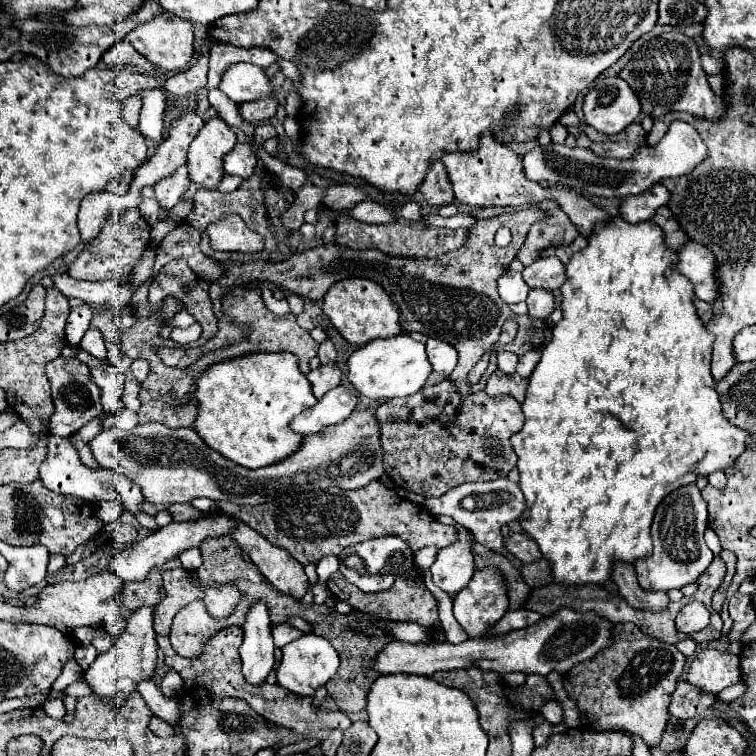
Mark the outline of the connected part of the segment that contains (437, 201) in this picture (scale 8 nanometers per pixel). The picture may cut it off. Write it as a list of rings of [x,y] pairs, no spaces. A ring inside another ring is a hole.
[[[436,161],[430,165],[426,179],[420,185],[420,191],[424,193],[426,201],[434,207],[442,207],[454,201],[452,183],[448,183],[448,173],[444,171],[442,161]]]

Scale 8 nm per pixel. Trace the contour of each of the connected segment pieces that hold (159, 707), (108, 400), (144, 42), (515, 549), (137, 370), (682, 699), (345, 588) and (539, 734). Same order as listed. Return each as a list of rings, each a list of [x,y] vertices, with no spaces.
[[[142,681],[138,685],[140,695],[146,699],[148,707],[152,709],[152,713],[160,719],[164,719],[166,723],[170,723],[172,727],[176,727],[180,723],[180,701],[176,697],[166,697],[162,695],[162,691],[154,685],[154,681]]]
[[[104,363],[100,367],[92,367],[90,369],[90,377],[102,389],[104,411],[108,415],[116,415],[118,411],[122,411],[124,403],[120,401],[120,397],[122,397],[124,375],[112,363]]]
[[[164,13],[164,15],[156,15],[152,21],[138,25],[136,29],[132,29],[128,33],[128,41],[132,43],[132,47],[144,55],[148,61],[152,61],[156,67],[162,67],[166,71],[182,71],[184,67],[188,67],[194,47],[192,47],[192,23],[188,23],[186,19],[180,19],[172,13]]]
[[[512,533],[508,537],[508,543],[506,543],[506,549],[516,555],[522,563],[534,563],[538,559],[542,559],[542,553],[540,553],[540,547],[536,541],[532,541],[526,533]]]
[[[134,359],[132,363],[132,373],[136,377],[136,381],[144,381],[148,377],[148,371],[150,371],[150,363],[146,359]]]
[[[678,681],[676,691],[672,693],[672,703],[670,703],[670,715],[676,719],[690,719],[698,717],[704,711],[708,711],[716,703],[714,695],[704,695],[704,691],[692,687],[688,681]]]
[[[410,569],[408,573],[396,577],[394,585],[390,589],[386,589],[386,591],[380,591],[380,593],[364,593],[356,585],[348,583],[344,579],[344,575],[340,575],[340,571],[336,571],[328,579],[328,589],[336,599],[348,601],[356,611],[362,611],[362,613],[368,613],[368,615],[374,615],[374,617],[382,617],[382,619],[390,619],[390,621],[412,621],[412,623],[420,623],[420,625],[424,625],[428,629],[440,625],[438,601],[430,593],[430,589],[424,585],[422,573],[418,569]]]
[[[544,721],[544,723],[536,725],[536,727],[534,727],[534,731],[532,731],[534,745],[536,745],[536,747],[540,747],[542,743],[546,743],[546,741],[548,741],[548,737],[550,737],[550,735],[560,733],[560,731],[564,731],[564,725],[562,725],[562,723],[560,723],[560,725],[552,725],[552,723]]]

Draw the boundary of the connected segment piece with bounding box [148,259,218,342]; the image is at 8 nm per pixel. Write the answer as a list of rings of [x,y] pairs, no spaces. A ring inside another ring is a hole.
[[[176,259],[160,269],[150,285],[150,303],[154,309],[160,309],[160,303],[166,295],[174,295],[176,299],[184,301],[186,311],[194,315],[194,319],[202,325],[200,339],[212,339],[218,331],[218,319],[212,311],[212,301],[208,293],[198,285],[196,273],[190,271],[184,259]]]

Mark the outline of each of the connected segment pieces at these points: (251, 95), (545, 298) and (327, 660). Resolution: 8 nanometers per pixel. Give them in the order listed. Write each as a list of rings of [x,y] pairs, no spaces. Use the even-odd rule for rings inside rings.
[[[250,63],[232,65],[224,73],[218,89],[224,91],[236,103],[256,101],[272,95],[268,75],[258,65],[250,65]]]
[[[530,289],[526,303],[528,303],[528,315],[536,319],[548,319],[550,313],[554,311],[554,297],[550,291],[544,289]]]
[[[308,633],[282,647],[282,663],[278,667],[278,685],[282,685],[284,689],[288,689],[296,695],[302,695],[302,697],[314,695],[314,691],[318,687],[326,685],[326,681],[336,673],[338,665],[340,665],[338,653],[328,643],[328,639]]]

